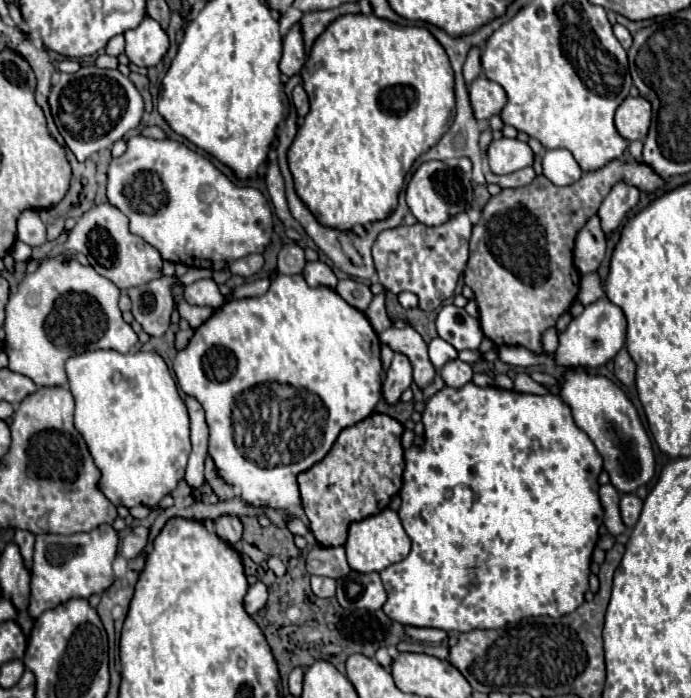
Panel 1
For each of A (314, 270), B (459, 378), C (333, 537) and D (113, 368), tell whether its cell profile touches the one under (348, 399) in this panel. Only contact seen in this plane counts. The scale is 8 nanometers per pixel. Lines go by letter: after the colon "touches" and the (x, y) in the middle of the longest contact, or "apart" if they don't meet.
A: touches (317, 286)
B: apart
C: touches (326, 454)
D: touches (176, 382)

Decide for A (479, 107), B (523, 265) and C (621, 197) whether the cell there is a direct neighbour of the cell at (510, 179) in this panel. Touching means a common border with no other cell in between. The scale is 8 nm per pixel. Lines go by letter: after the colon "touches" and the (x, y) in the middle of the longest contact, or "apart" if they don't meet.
A: apart
B: touches (519, 188)
C: apart

